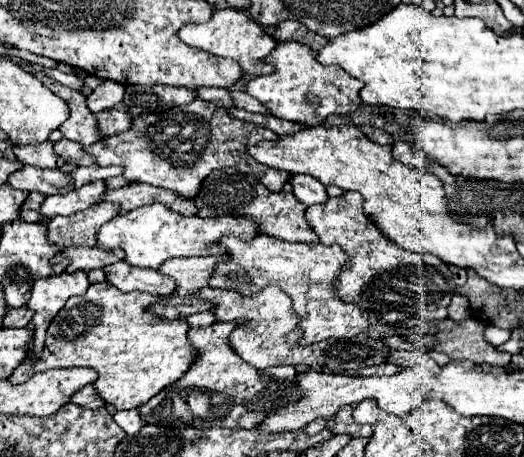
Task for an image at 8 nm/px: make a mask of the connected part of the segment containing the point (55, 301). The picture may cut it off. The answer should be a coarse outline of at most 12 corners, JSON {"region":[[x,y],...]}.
{"region":[[85,272],[39,278],[27,306],[35,310],[35,358],[45,332],[71,296],[89,288]]}

